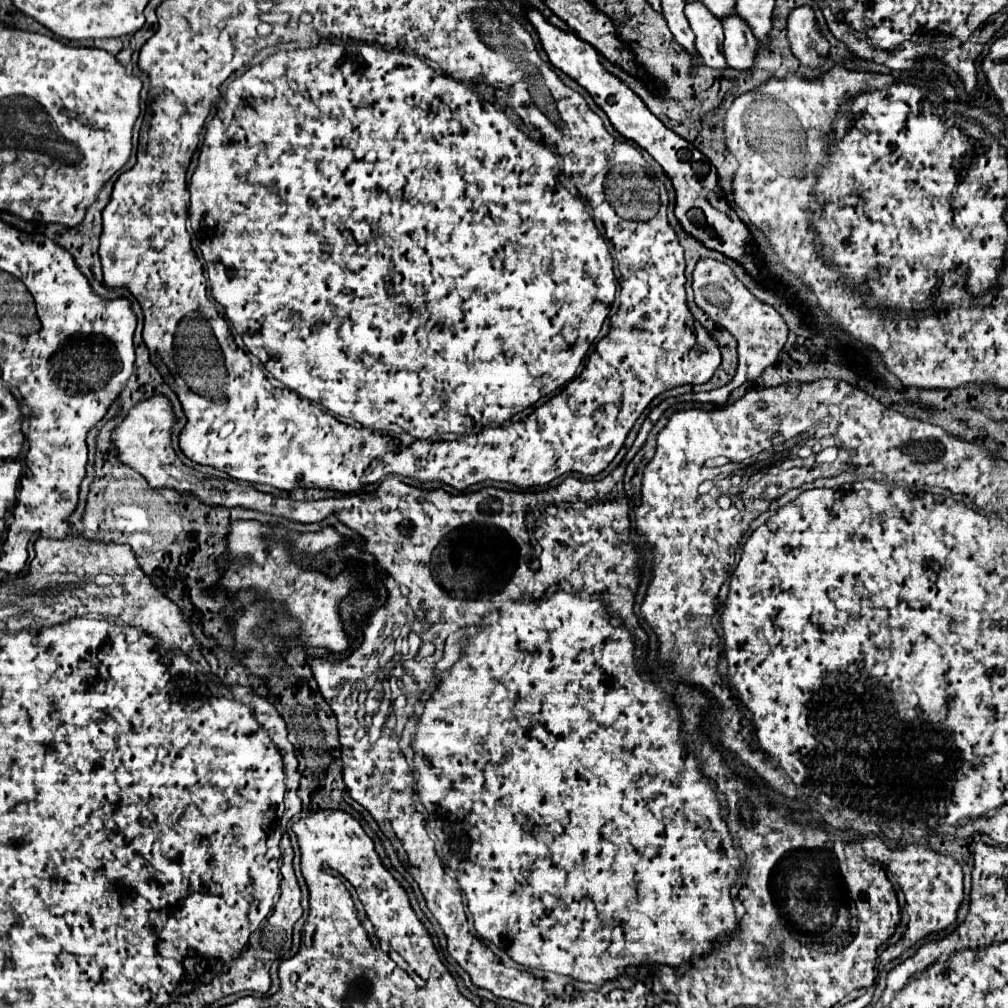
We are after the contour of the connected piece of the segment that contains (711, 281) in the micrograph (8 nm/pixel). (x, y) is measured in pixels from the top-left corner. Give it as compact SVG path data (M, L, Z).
M702 259L696 263L696 269L692 273L694 283L694 297L696 297L696 305L716 323L722 323L722 327L726 331L730 331L736 341L738 341L738 371L736 377L720 387L720 389L712 389L708 393L688 393L690 399L696 401L704 401L704 403L726 403L728 395L740 387L746 381L754 381L768 365L772 365L778 357L778 353L782 351L786 339L788 339L788 327L784 323L784 319L780 317L780 313L776 309L772 309L770 305L764 305L762 301L758 301L732 273L732 269L726 263L714 261L714 259Z

